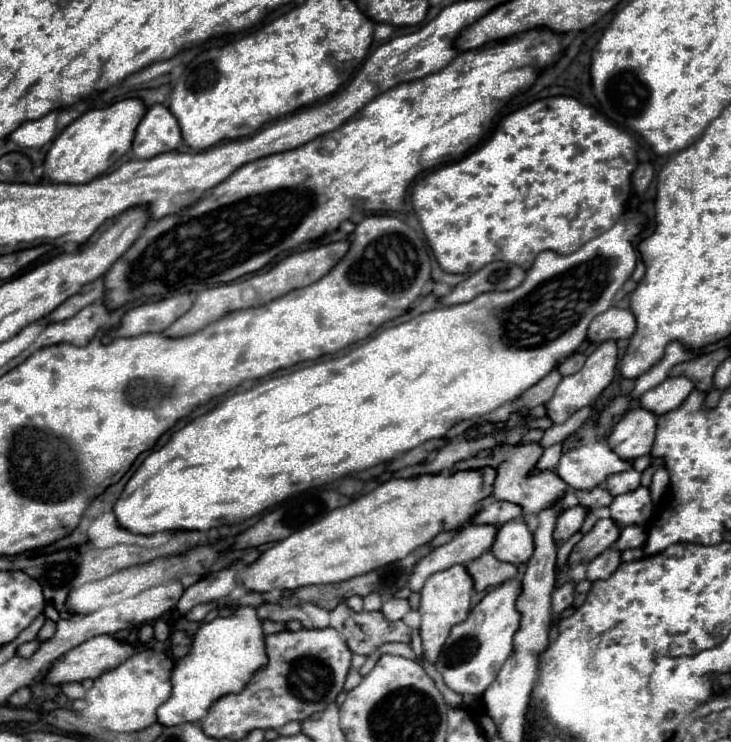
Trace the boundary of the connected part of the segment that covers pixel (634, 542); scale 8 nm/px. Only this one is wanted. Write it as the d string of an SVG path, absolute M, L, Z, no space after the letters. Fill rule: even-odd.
M626 526L620 530L620 536L616 540L616 548L628 550L628 548L642 548L646 542L646 530L642 526Z

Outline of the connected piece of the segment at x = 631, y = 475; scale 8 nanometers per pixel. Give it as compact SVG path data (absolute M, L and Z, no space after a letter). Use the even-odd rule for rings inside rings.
M634 468L626 470L626 472L618 472L618 474L610 474L606 478L606 490L612 494L612 496L618 496L618 494L626 494L630 490L636 490L640 486L640 472L636 472Z

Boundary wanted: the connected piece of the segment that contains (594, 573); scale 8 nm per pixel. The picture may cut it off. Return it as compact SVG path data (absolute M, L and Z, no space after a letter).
M608 548L608 550L604 550L598 558L594 558L594 560L588 564L588 574L586 574L586 578L588 578L590 582L606 580L618 566L620 566L620 552L614 550L614 548Z

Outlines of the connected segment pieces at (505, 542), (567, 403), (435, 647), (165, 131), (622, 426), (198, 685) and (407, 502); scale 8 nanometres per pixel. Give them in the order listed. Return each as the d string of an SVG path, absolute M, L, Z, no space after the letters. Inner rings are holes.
M510 520L502 524L494 538L494 556L502 562L524 564L534 554L534 542L528 526L522 520Z
M608 340L608 342L602 342L588 358L586 358L586 364L582 366L580 372L576 374L570 374L570 376L564 376L554 392L554 396L544 402L546 406L546 416L552 420L552 424L562 424L570 414L574 414L576 410L584 408L584 406L590 406L598 396L600 392L612 382L614 378L614 372L616 372L616 362L618 362L618 348L616 348L616 342Z
M458 564L458 566L450 566L444 572L432 574L426 580L426 586L420 592L420 606L418 612L422 616L422 626L420 626L420 638L422 638L422 646L424 646L424 660L428 662L436 662L438 654L450 634L450 628L458 622L464 622L468 612L470 612L470 598L474 594L472 582L470 582L470 574L466 574L466 566Z
M162 104L146 110L142 122L136 128L132 152L136 158L154 158L164 152L172 152L182 142L176 118Z
M634 408L620 418L620 422L612 428L612 434L606 438L606 442L622 460L632 462L640 456L650 454L654 434L656 416L650 410Z
M250 606L240 608L232 616L214 618L208 624L200 624L192 638L194 644L188 656L172 670L172 696L156 710L158 724L162 726L198 722L206 716L206 710L214 700L224 694L244 690L250 674L266 662L266 652L262 650L264 632L256 610Z
M466 470L466 472L456 472L456 474L424 474L420 478L410 478L410 480L406 480L406 478L392 478L392 480L384 482L382 486L378 486L376 490L372 490L372 492L356 498L354 502L350 502L350 504L346 504L346 506L342 506L338 510L332 510L330 514L326 514L326 518L322 518L322 520L318 520L318 522L314 522L314 524L310 524L310 526L306 526L306 528L290 534L288 538L284 538L280 542L276 542L272 548L264 550L258 560L254 560L254 562L246 564L242 570L238 570L236 578L238 578L238 582L242 584L242 588L246 592L260 592L260 594L264 594L264 592L270 592L270 590L298 590L302 586L312 586L312 584L340 584L340 582L346 582L350 578L368 574L368 572L372 572L376 568L382 568L386 564L406 558L414 548L428 544L436 534L440 534L444 530L456 530L456 528L466 526L472 520L472 516L478 512L480 504L486 500L486 494L490 494L490 486L492 484L494 484L494 470Z

